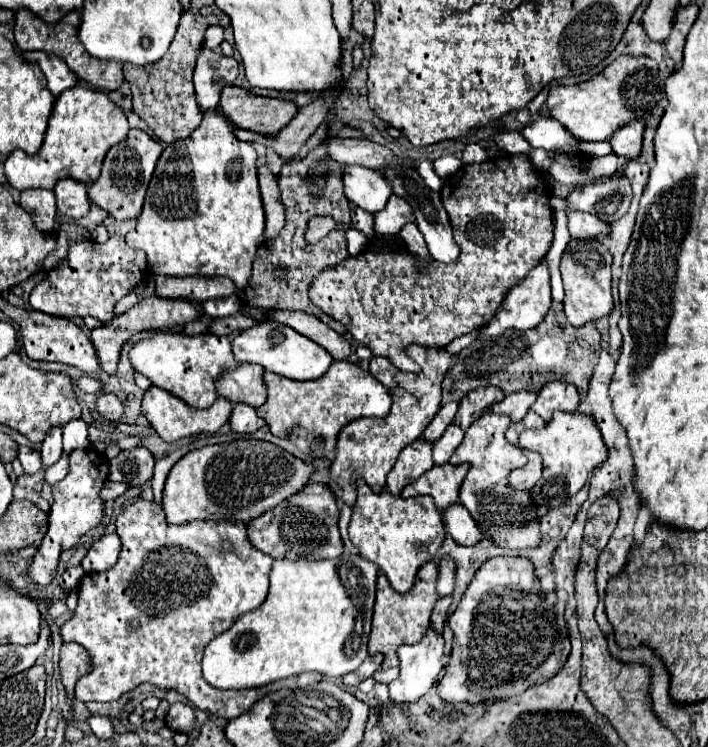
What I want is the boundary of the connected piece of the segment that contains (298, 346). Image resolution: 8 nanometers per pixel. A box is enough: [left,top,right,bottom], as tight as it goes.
[233,321,331,381]

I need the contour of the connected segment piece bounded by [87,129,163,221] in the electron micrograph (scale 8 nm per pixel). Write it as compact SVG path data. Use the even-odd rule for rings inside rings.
M131 129L121 143L109 149L103 161L101 175L97 177L97 181L93 181L93 185L89 185L89 191L87 191L89 199L119 221L139 217L145 191L147 191L147 185L151 181L151 175L153 175L153 169L161 151L163 147L149 133L141 129Z

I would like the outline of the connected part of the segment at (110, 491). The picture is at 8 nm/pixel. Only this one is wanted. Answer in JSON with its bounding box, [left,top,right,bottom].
[101,481,129,501]

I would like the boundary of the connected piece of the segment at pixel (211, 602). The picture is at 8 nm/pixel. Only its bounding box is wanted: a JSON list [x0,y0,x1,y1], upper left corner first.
[61,499,323,719]

